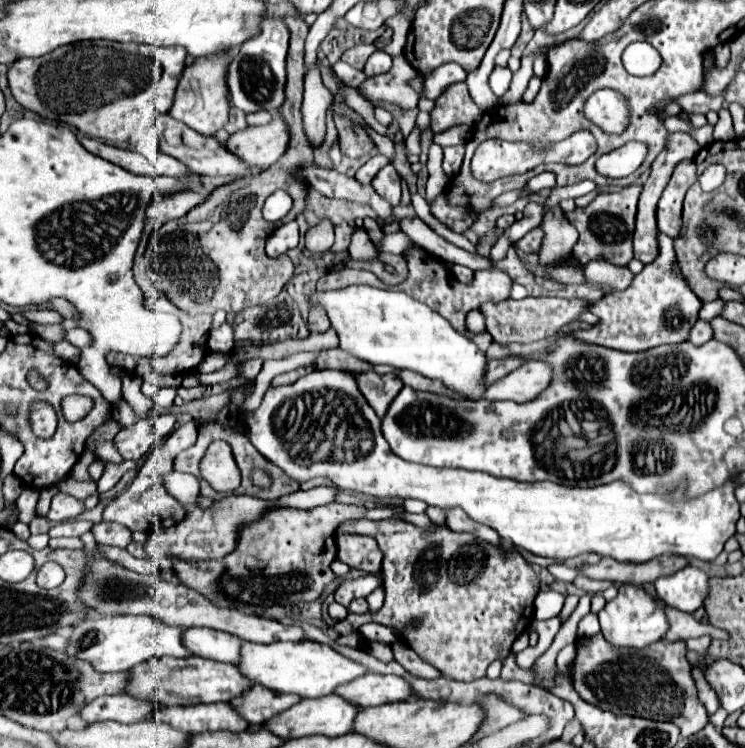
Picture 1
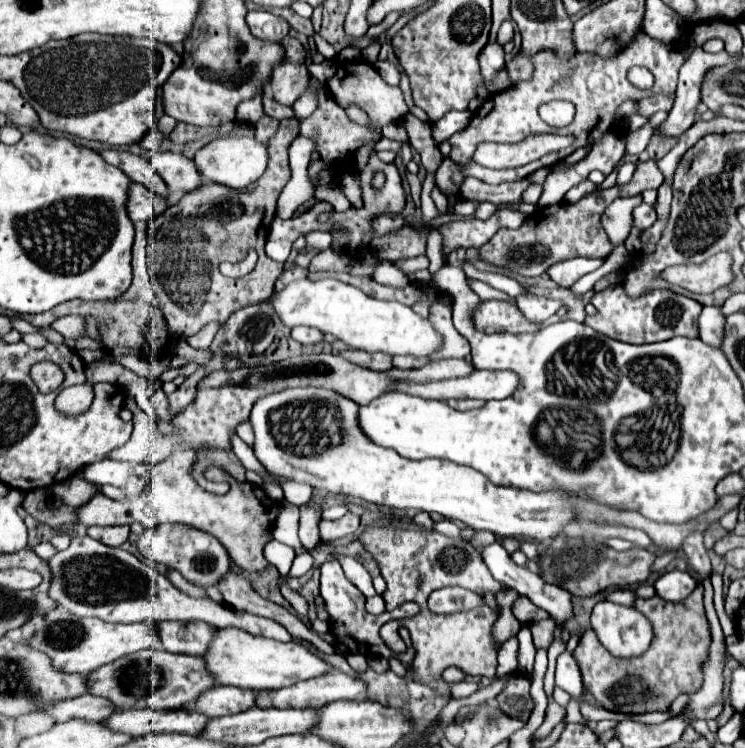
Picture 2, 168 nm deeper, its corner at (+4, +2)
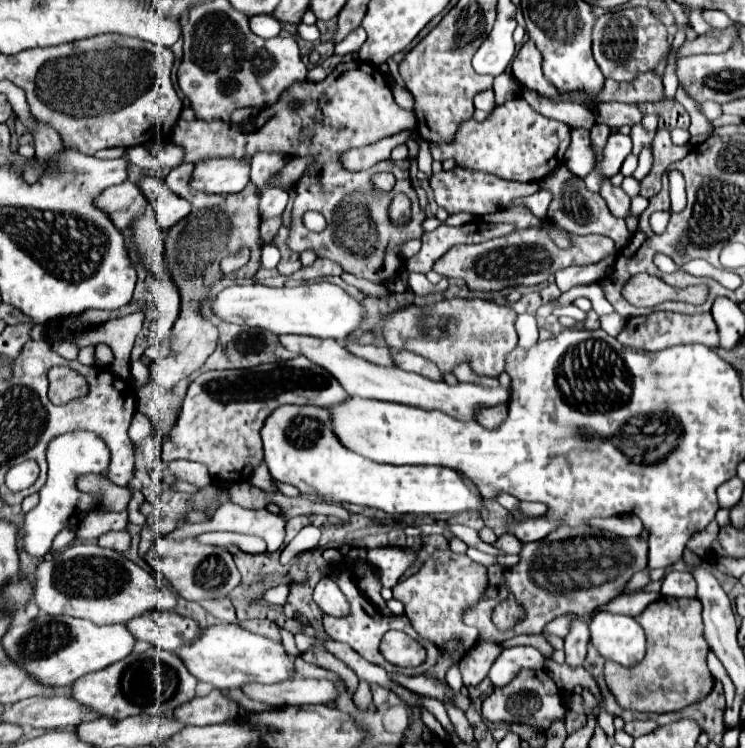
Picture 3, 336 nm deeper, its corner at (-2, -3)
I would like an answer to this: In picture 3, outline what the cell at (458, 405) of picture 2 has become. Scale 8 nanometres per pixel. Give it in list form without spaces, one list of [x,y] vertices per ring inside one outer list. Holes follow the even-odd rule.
[[[507,403],[481,409],[477,415],[477,421],[487,429],[497,429],[505,419],[507,419]]]

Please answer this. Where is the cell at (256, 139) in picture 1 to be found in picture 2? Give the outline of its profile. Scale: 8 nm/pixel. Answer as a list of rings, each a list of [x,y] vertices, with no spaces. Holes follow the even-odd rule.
[[[219,136],[201,148],[195,154],[193,162],[195,162],[197,170],[209,182],[217,182],[217,184],[223,184],[229,188],[247,188],[267,168],[267,162],[269,162],[267,146],[269,146],[267,142],[261,142],[255,136]]]

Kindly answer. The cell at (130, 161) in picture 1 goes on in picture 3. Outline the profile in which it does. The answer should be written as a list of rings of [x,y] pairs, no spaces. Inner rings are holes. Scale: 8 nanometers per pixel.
[[[143,177],[139,189],[147,197],[147,201],[153,205],[161,231],[171,229],[171,225],[179,223],[183,217],[191,213],[191,205],[187,205],[187,201],[183,201],[181,197],[175,197],[175,193],[171,193],[161,183],[159,177]]]

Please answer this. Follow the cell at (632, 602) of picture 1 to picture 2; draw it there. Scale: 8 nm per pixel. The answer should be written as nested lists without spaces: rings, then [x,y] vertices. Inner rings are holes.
[[[609,600],[595,604],[591,628],[597,632],[601,644],[617,658],[641,656],[653,640],[653,626],[635,606],[621,606]]]

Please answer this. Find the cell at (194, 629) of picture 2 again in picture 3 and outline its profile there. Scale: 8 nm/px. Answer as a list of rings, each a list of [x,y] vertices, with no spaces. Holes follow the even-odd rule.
[[[159,611],[143,613],[125,623],[129,633],[135,639],[149,641],[163,651],[175,651],[183,643],[191,643],[199,637],[199,625],[193,619],[181,617],[175,611]]]

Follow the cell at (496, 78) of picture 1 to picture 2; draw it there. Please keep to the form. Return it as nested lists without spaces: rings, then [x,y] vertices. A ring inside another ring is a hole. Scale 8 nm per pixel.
[[[487,44],[479,56],[479,66],[481,66],[481,74],[487,82],[493,82],[495,74],[503,68],[505,58],[503,58],[503,48],[499,44]]]

